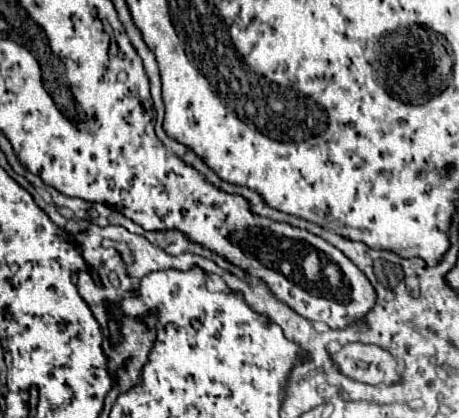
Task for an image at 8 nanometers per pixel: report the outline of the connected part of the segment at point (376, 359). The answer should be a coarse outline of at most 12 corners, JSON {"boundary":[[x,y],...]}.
{"boundary":[[365,343],[329,351],[337,369],[361,383],[399,381],[391,353]]}

